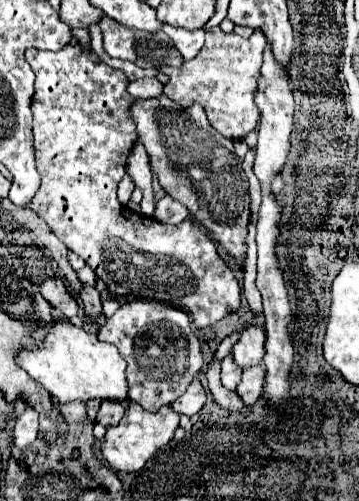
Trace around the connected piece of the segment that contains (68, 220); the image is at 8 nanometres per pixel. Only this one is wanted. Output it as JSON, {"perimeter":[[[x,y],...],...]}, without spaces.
{"perimeter":[[[66,45],[56,53],[28,49],[26,61],[36,73],[32,95],[32,133],[36,167],[42,179],[40,189],[28,207],[48,223],[50,231],[70,251],[80,255],[94,269],[112,295],[156,299],[162,303],[176,301],[188,313],[192,311],[196,327],[208,327],[224,319],[228,311],[238,311],[240,283],[218,255],[210,233],[202,225],[194,219],[186,219],[180,225],[166,225],[122,207],[116,199],[116,187],[126,173],[126,159],[138,137],[134,131],[134,119],[130,119],[130,107],[136,99],[126,91],[126,75],[108,67],[96,53],[82,51],[80,45]]]}

